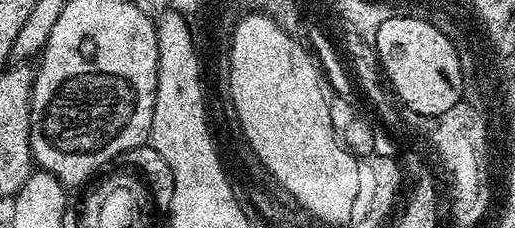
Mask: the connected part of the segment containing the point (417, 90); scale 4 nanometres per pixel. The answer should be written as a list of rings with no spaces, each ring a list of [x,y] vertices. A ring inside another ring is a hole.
[[[389,20],[385,28],[381,28],[381,57],[383,66],[389,68],[392,84],[397,84],[397,89],[413,108],[421,108],[421,112],[441,112],[441,108],[449,108],[462,103],[463,91],[455,85],[455,73],[459,69],[459,56],[455,48],[449,48],[442,36],[437,36],[434,28],[425,28],[417,20]]]

